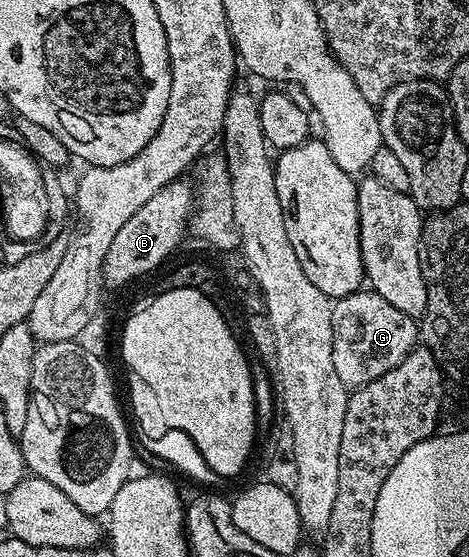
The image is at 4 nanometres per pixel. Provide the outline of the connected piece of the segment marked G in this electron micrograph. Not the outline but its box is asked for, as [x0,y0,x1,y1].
[332,290,421,390]

